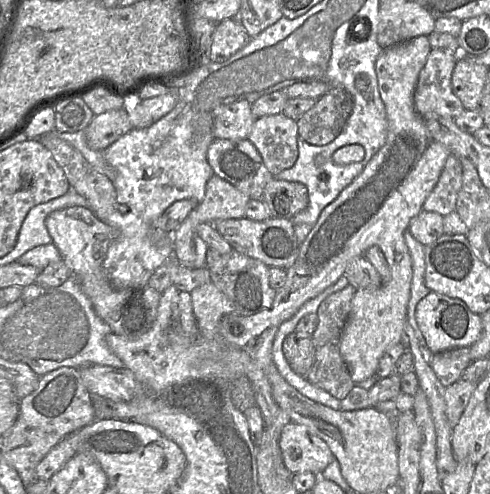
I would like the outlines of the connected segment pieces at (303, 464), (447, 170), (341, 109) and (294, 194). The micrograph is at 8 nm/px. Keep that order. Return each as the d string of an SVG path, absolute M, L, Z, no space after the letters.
M293 421L282 428L279 444L284 464L292 474L312 472L319 478L335 459L325 441L307 426Z
M450 154L436 186L423 204L423 209L427 212L436 212L443 217L456 211L462 177L460 160L455 155Z
M341 87L331 88L296 121L298 135L314 146L331 143L344 130L353 106L353 98L349 93Z
M275 176L266 184L261 201L272 217L291 220L308 206L308 191L298 182L279 180Z

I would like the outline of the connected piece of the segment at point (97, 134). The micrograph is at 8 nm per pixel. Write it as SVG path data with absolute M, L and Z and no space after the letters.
M123 107L95 116L85 129L85 136L92 150L103 152L130 130L128 111Z

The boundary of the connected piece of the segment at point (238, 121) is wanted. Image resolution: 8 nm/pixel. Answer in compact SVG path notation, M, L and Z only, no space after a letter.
M245 100L235 101L224 107L218 116L214 135L216 139L248 139L255 120L251 104Z

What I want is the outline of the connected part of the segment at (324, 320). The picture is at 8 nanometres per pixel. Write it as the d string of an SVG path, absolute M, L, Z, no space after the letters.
M348 284L321 302L316 313L317 327L312 336L315 346L315 360L308 372L307 379L311 384L323 389L340 401L347 397L356 385L340 354L340 336L348 319L355 292L356 289Z

